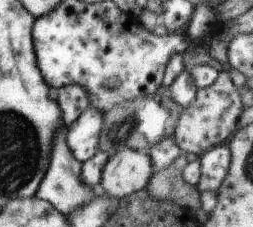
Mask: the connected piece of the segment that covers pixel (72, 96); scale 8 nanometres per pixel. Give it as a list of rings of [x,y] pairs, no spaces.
[[[65,85],[58,90],[57,101],[63,113],[65,126],[74,125],[91,106],[90,93],[83,85]]]

